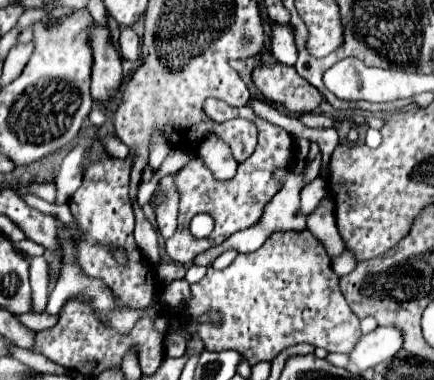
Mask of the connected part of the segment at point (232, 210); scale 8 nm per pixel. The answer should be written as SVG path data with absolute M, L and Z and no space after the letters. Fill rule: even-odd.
M247 106L247 118L253 120L257 130L259 130L259 144L255 148L255 154L239 164L233 180L227 180L227 182L215 180L199 156L191 158L191 162L179 170L179 194L181 194L179 230L167 242L169 258L175 260L177 264L191 264L197 254L201 254L213 246L223 244L233 232L253 226L259 220L263 206L281 188L281 184L273 178L273 172L281 166L287 168L289 162L293 160L293 138L283 128L257 116L249 106ZM201 212L207 212L213 216L215 230L211 232L211 236L197 240L189 234L189 222L195 214L201 214Z

